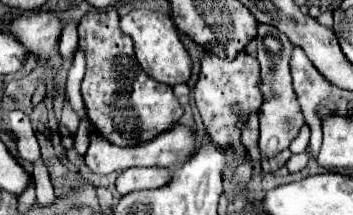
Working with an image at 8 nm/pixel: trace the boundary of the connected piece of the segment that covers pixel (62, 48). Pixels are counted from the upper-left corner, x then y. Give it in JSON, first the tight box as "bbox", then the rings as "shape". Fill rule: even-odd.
{"bbox":[59,21,78,61],"shape":[[[70,21],[62,29],[62,37],[60,37],[59,41],[59,53],[66,61],[72,61],[74,55],[76,55],[76,49],[78,49],[78,31],[76,31],[76,27],[78,27],[78,23]]]}

